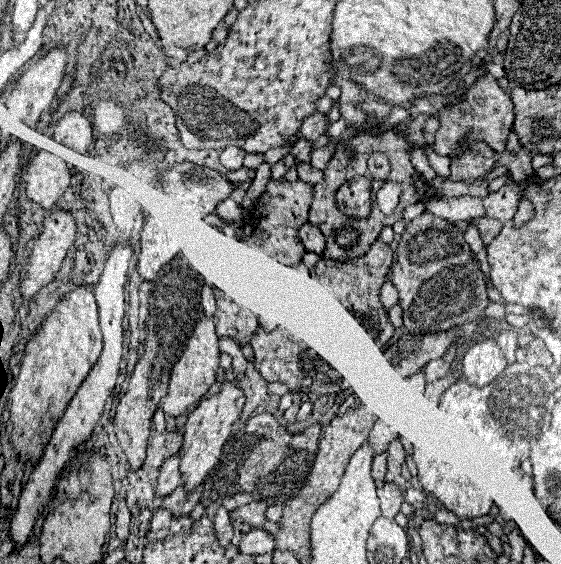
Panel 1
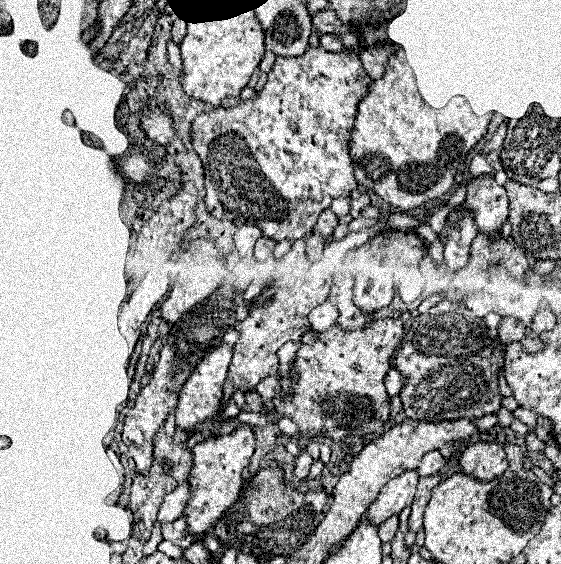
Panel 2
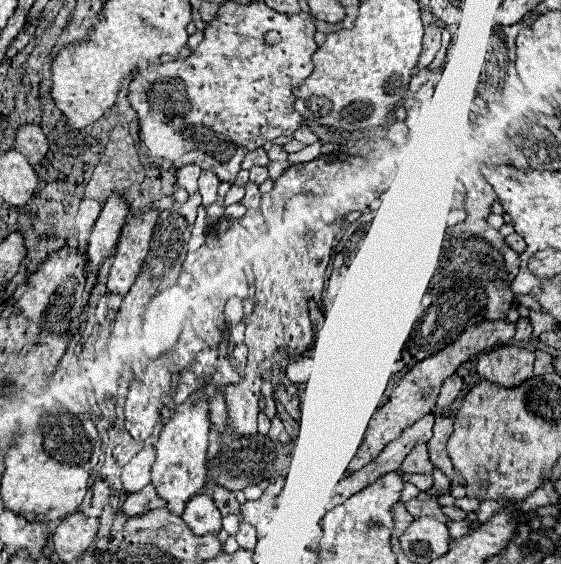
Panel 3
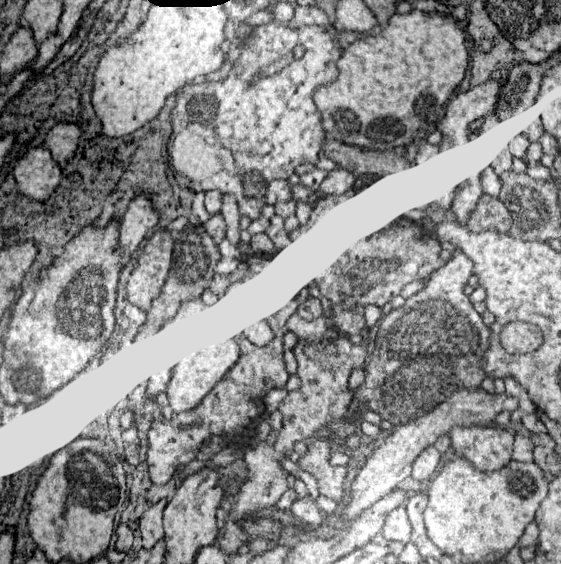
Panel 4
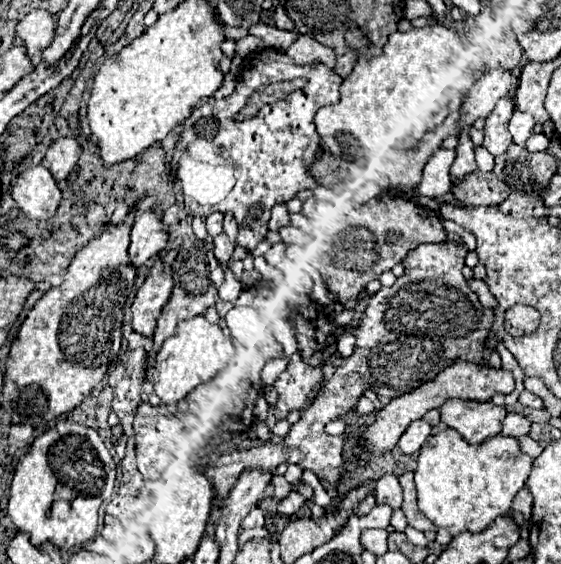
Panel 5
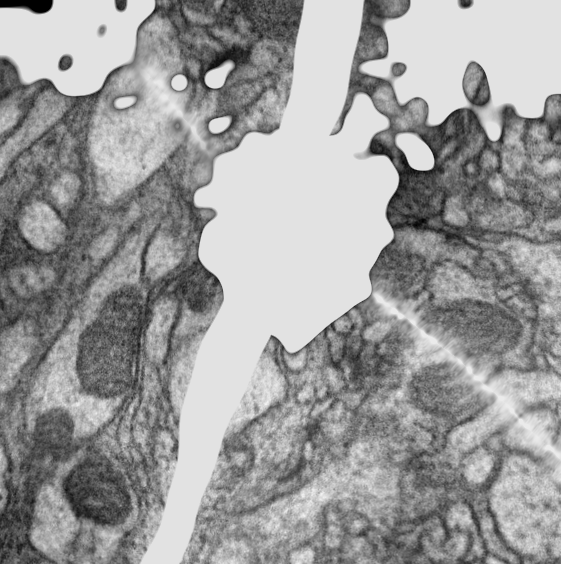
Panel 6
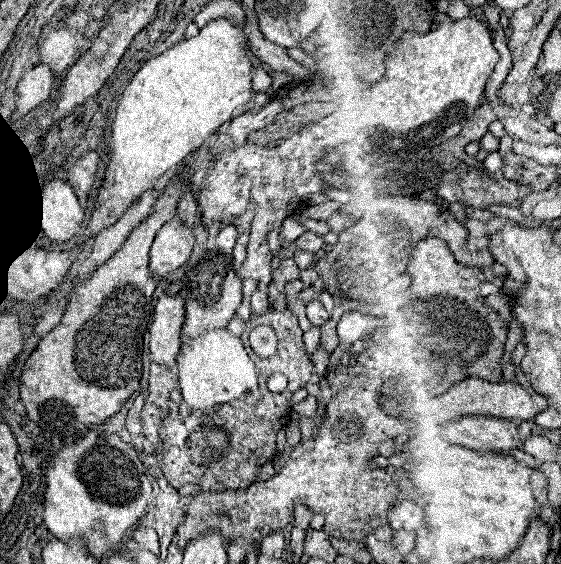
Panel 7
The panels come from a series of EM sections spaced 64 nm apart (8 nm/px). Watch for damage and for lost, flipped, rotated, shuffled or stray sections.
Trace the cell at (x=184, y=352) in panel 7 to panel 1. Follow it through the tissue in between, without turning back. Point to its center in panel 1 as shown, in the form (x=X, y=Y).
(x=196, y=372)

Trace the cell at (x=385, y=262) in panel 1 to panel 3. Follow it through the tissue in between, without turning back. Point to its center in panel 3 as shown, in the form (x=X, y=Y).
(x=286, y=277)

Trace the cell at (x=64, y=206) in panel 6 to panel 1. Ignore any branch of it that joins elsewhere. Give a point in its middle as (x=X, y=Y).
(x=74, y=130)

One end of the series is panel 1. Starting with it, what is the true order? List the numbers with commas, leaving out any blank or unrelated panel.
1, 2, 3, 4, 5, 6, 7

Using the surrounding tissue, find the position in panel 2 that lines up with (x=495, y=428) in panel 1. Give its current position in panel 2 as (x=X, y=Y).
(x=491, y=523)

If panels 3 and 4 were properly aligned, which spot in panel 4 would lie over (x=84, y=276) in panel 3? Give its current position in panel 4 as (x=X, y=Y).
(x=105, y=279)

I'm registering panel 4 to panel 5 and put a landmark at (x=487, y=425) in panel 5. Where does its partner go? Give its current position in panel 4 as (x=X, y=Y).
(x=492, y=451)

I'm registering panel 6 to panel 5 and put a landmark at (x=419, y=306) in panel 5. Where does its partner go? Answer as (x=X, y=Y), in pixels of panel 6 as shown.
(x=452, y=324)

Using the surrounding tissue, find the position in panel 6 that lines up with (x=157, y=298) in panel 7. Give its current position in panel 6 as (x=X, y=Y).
(x=152, y=299)

